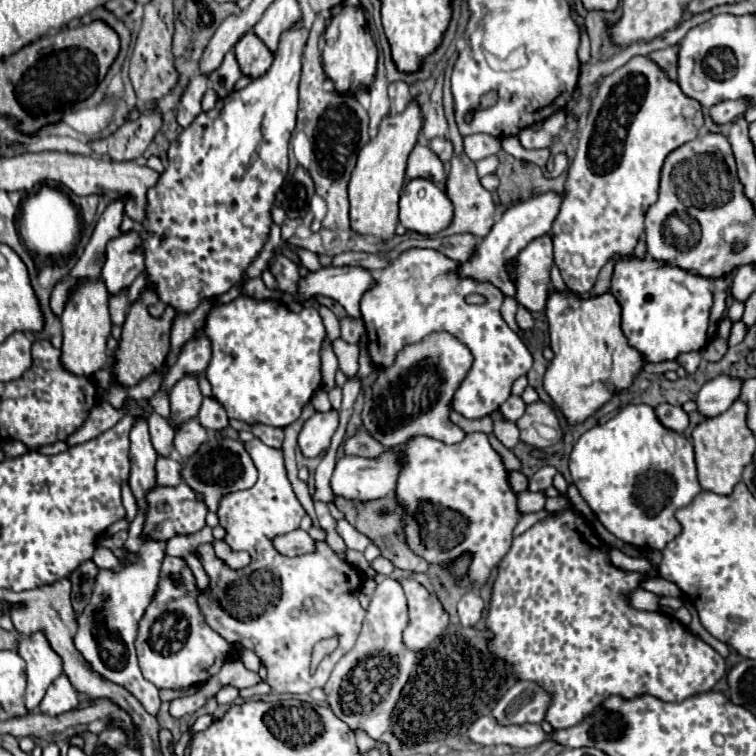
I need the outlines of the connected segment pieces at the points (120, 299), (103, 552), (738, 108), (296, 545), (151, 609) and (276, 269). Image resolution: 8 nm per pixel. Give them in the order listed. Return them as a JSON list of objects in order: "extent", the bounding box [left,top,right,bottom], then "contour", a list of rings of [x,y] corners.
[{"extent":[110,291,128,325],"contour":[[[126,291],[120,293],[118,297],[110,297],[110,317],[114,325],[122,325],[124,317],[128,311],[128,299],[126,299]]]},{"extent":[92,547,116,569],"contour":[[[98,547],[92,561],[100,567],[100,569],[114,569],[116,565],[116,555],[110,551],[110,549],[104,549],[104,547]]]},{"extent":[710,101,748,123],"contour":[[[722,101],[720,105],[714,105],[710,109],[710,115],[716,123],[730,123],[736,117],[744,115],[744,111],[748,109],[748,101]]]},{"extent":[274,529,316,557],"contour":[[[296,529],[292,533],[286,533],[282,537],[274,539],[274,547],[288,557],[304,555],[304,553],[314,553],[316,551],[316,541],[302,529]]]},{"extent":[136,555,230,689],"contour":[[[166,555],[160,567],[160,581],[144,617],[140,619],[136,653],[142,675],[158,689],[188,689],[206,683],[228,661],[230,645],[204,619],[198,605],[196,577],[184,559]]]},{"extent":[270,255,300,293],"contour":[[[274,255],[270,263],[270,271],[276,277],[278,289],[284,293],[292,293],[292,285],[296,285],[296,277],[300,277],[298,265],[290,261],[286,255]]]}]

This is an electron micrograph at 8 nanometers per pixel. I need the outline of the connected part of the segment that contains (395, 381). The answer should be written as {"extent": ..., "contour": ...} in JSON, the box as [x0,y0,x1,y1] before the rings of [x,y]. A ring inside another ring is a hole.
{"extent":[362,333,472,447],"contour":[[[432,333],[420,343],[404,347],[398,353],[396,363],[388,369],[380,369],[378,381],[364,389],[366,403],[362,409],[362,425],[386,447],[404,445],[414,435],[428,435],[440,439],[446,445],[460,443],[466,433],[458,425],[450,423],[448,409],[452,395],[468,373],[470,365],[472,355],[468,347],[450,333]],[[426,367],[434,371],[434,387],[410,385],[410,381],[420,381],[420,375],[426,371]]]}

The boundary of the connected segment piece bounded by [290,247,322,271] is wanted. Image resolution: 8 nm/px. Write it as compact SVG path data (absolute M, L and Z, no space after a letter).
M290 247L302 261L302 265L308 269L308 271L316 271L316 269L322 269L320 261L318 261L318 255L312 253L312 251L306 251L306 249L296 249L296 247Z

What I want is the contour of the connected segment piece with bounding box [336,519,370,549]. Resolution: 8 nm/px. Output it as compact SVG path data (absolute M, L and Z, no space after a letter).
M338 519L336 521L336 531L338 535L344 539L344 543L348 545L348 549L356 549L356 547L368 547L370 541L366 535L362 535L360 531L356 531L348 521Z

